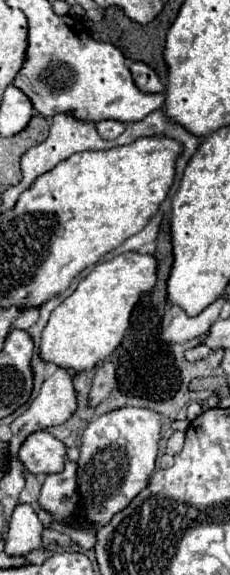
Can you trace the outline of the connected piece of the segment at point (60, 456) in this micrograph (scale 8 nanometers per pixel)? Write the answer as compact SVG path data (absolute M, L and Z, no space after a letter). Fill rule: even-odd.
M35 431L25 439L19 451L19 459L33 475L59 473L65 463L65 445L49 431Z

